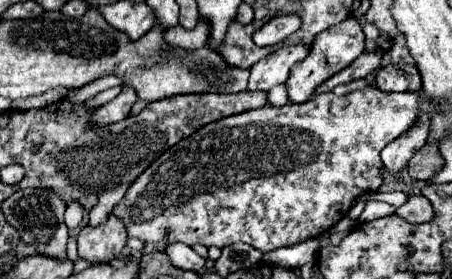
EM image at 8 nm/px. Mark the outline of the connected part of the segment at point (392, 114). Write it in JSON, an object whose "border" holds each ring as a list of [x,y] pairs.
{"border":[[[366,86],[364,90],[346,94],[346,96],[336,96],[336,94],[318,94],[312,100],[304,102],[304,104],[286,104],[280,108],[270,108],[264,106],[260,110],[248,110],[244,114],[234,114],[228,118],[222,118],[220,122],[212,122],[200,130],[196,130],[196,134],[190,134],[188,138],[184,138],[180,144],[172,146],[170,150],[166,150],[162,156],[156,158],[156,162],[152,162],[148,166],[148,170],[144,174],[140,174],[140,178],[136,178],[136,182],[128,188],[126,196],[116,204],[114,214],[118,218],[124,220],[128,236],[130,238],[140,238],[142,242],[182,242],[188,246],[194,244],[204,244],[206,248],[216,246],[216,248],[224,248],[230,246],[234,242],[246,242],[254,248],[258,248],[260,252],[270,252],[282,246],[292,246],[298,244],[302,240],[308,238],[316,238],[322,232],[330,230],[336,222],[340,222],[342,218],[348,216],[348,210],[354,206],[354,202],[364,194],[364,192],[376,192],[382,186],[382,160],[380,160],[380,152],[382,148],[392,142],[394,138],[398,138],[402,132],[406,132],[418,118],[418,112],[424,110],[428,112],[428,116],[432,116],[432,104],[418,92],[404,92],[404,94],[384,94],[382,90],[378,90],[376,86]]]}

